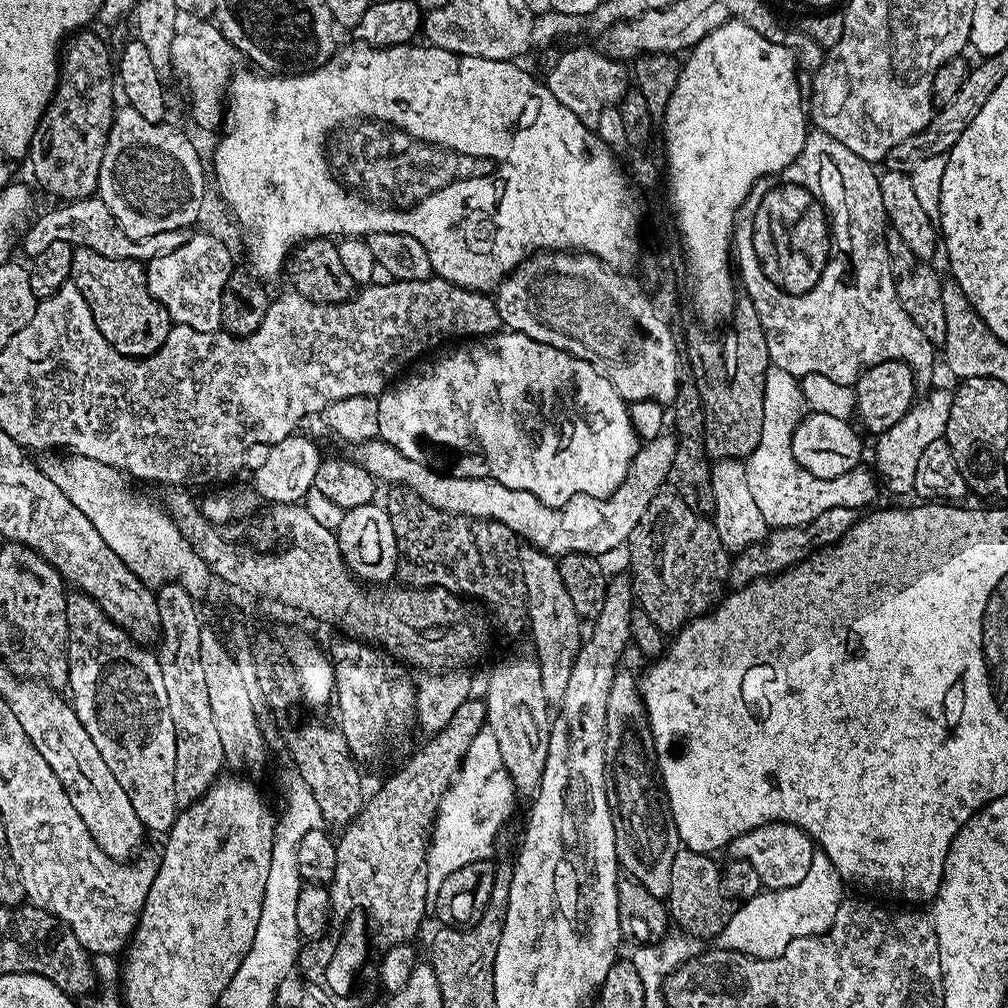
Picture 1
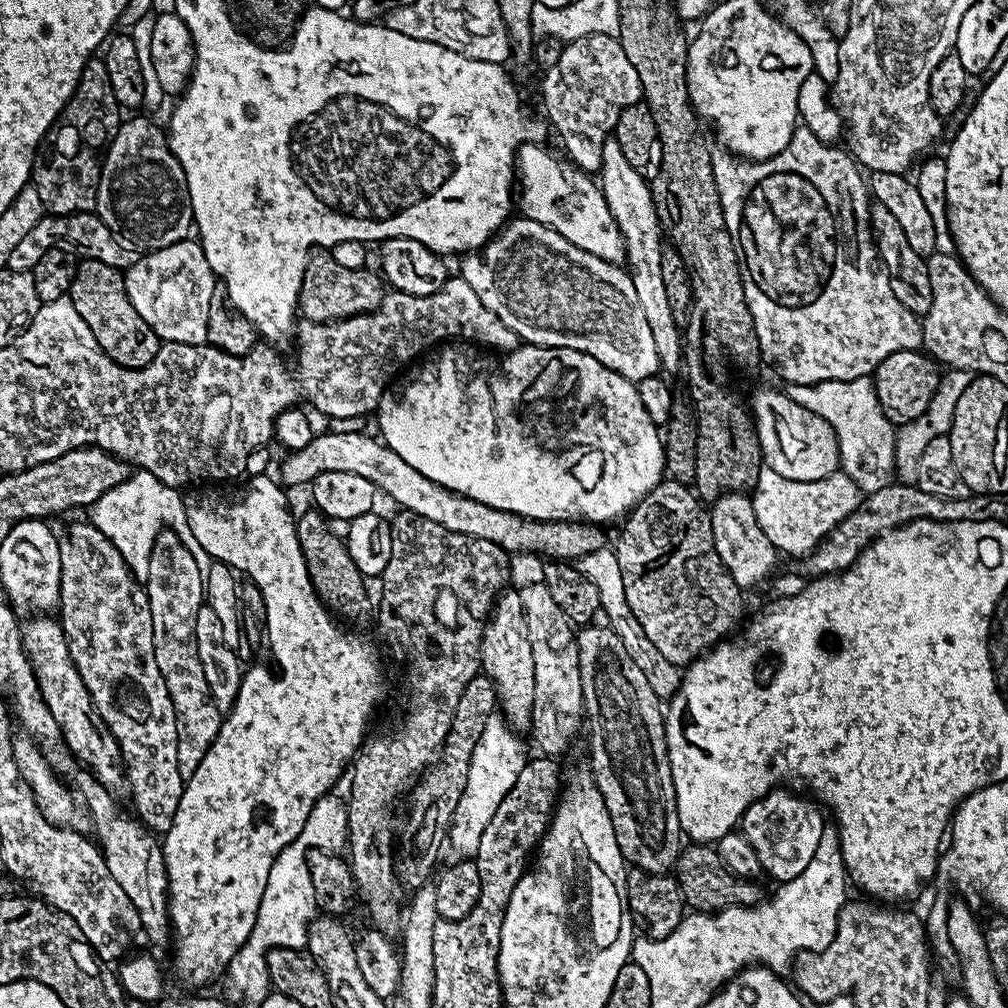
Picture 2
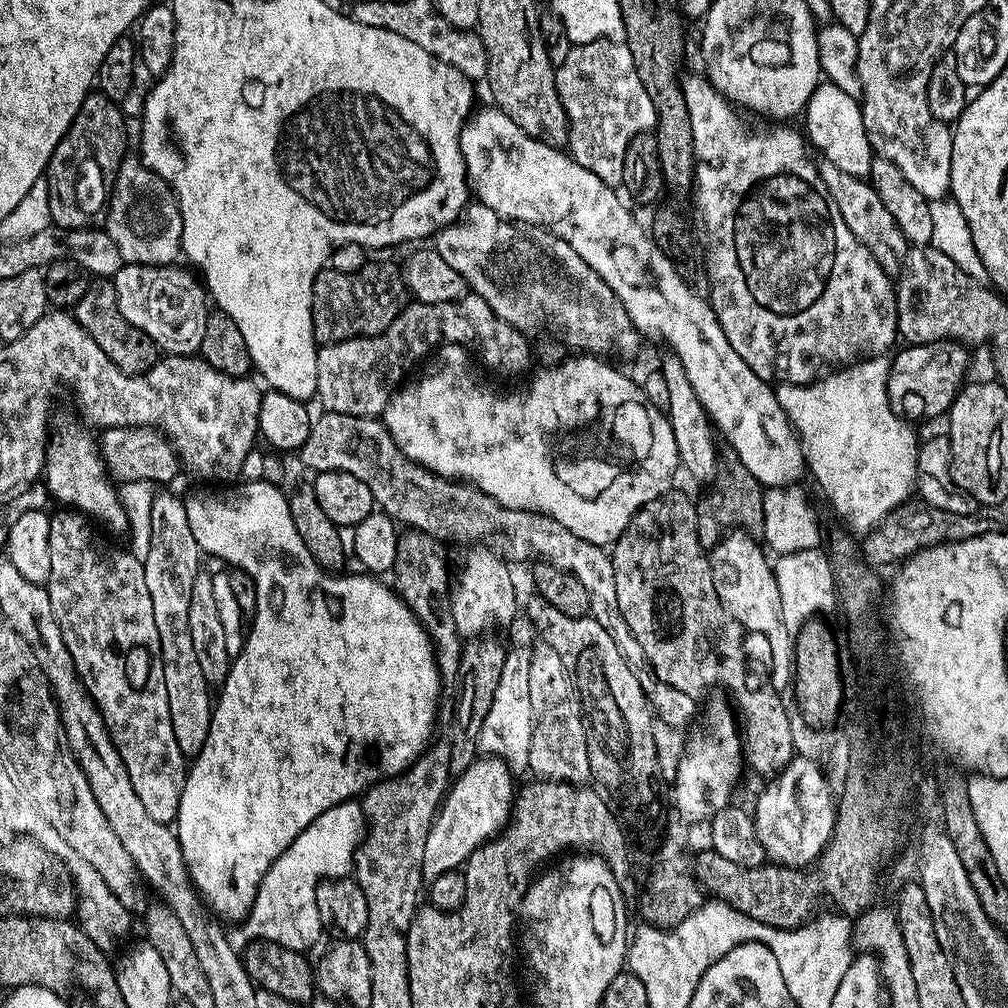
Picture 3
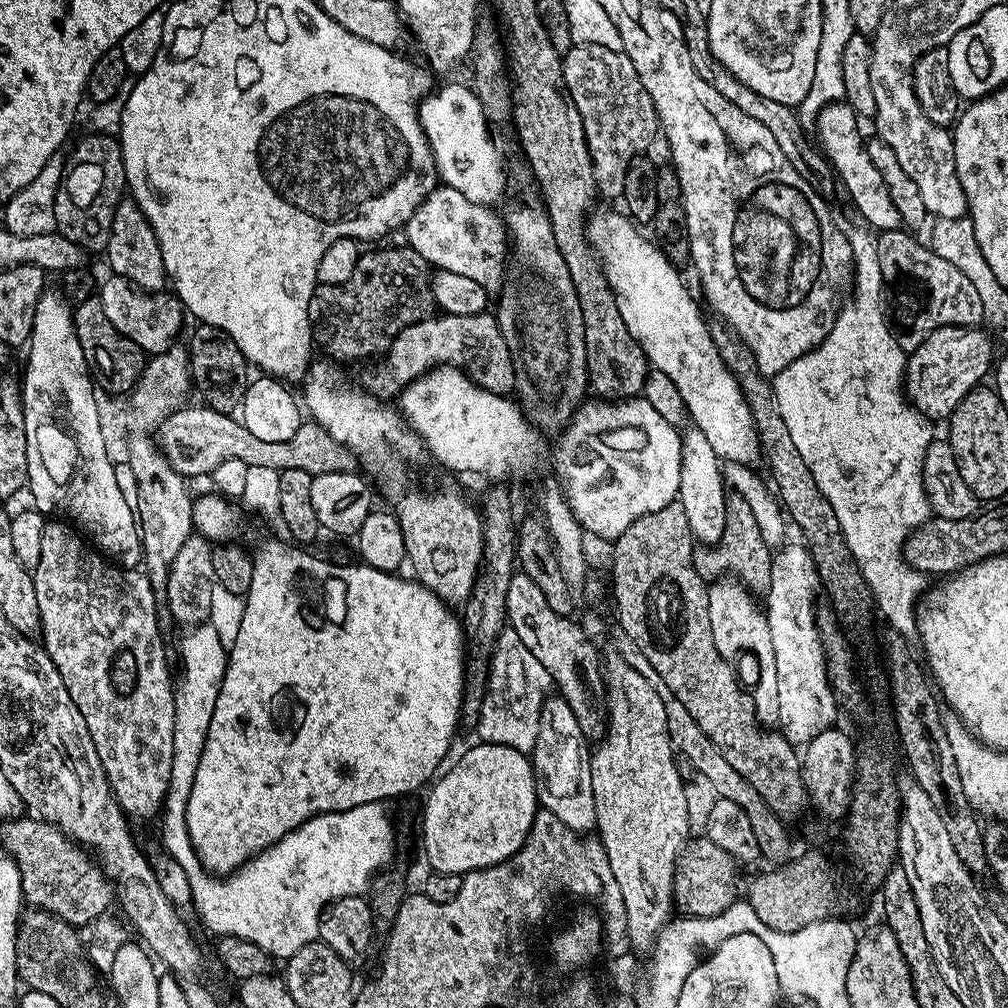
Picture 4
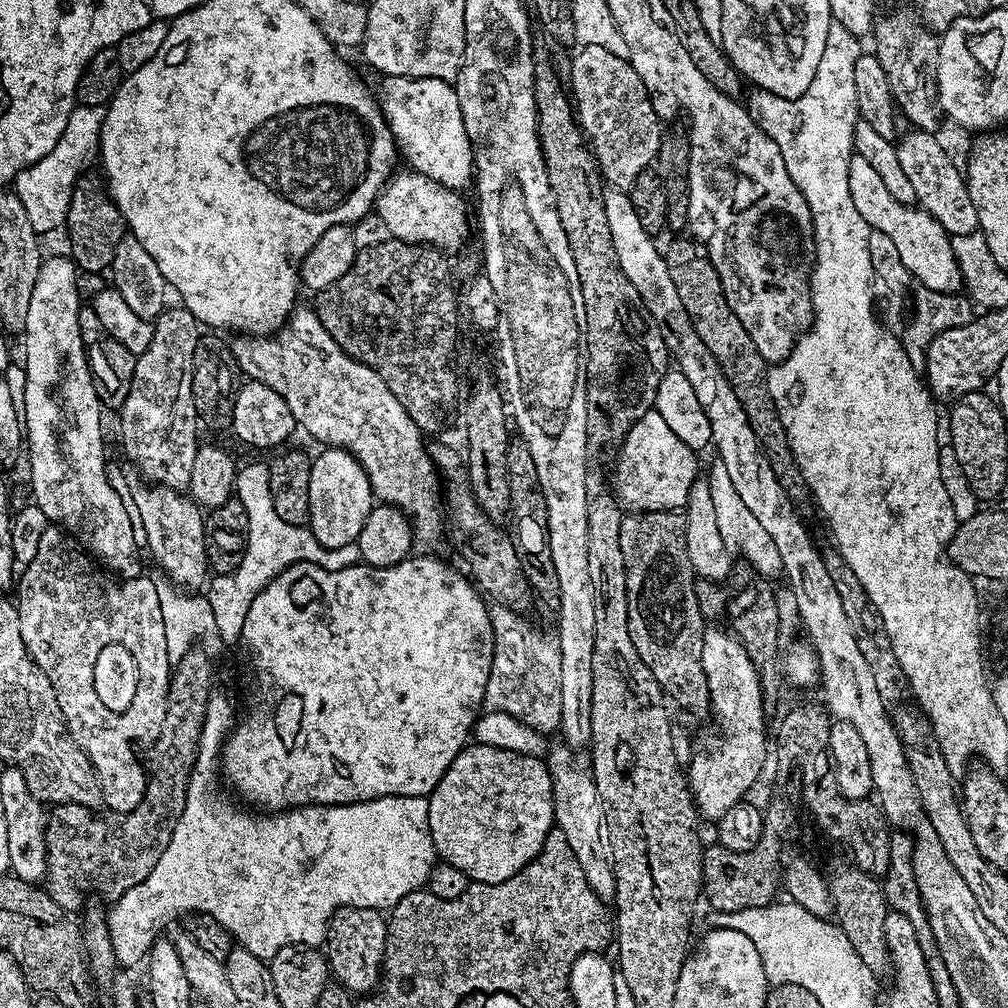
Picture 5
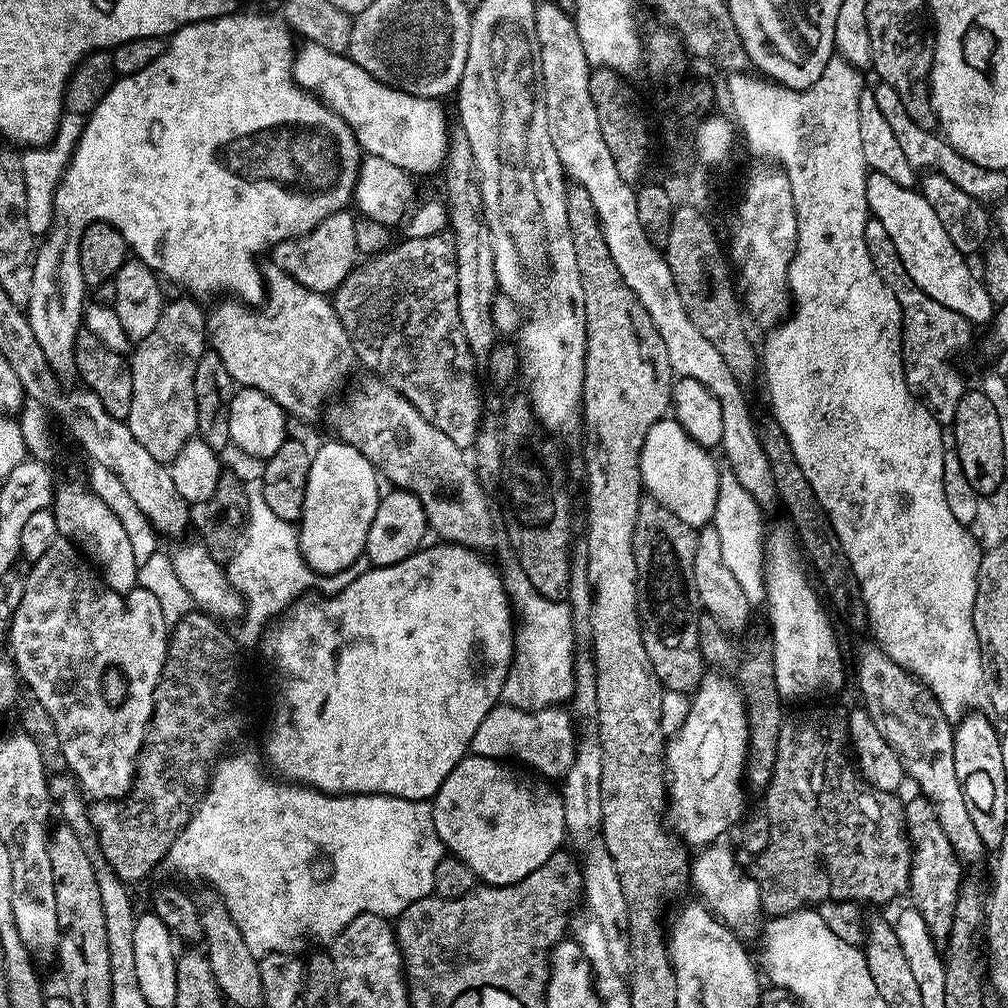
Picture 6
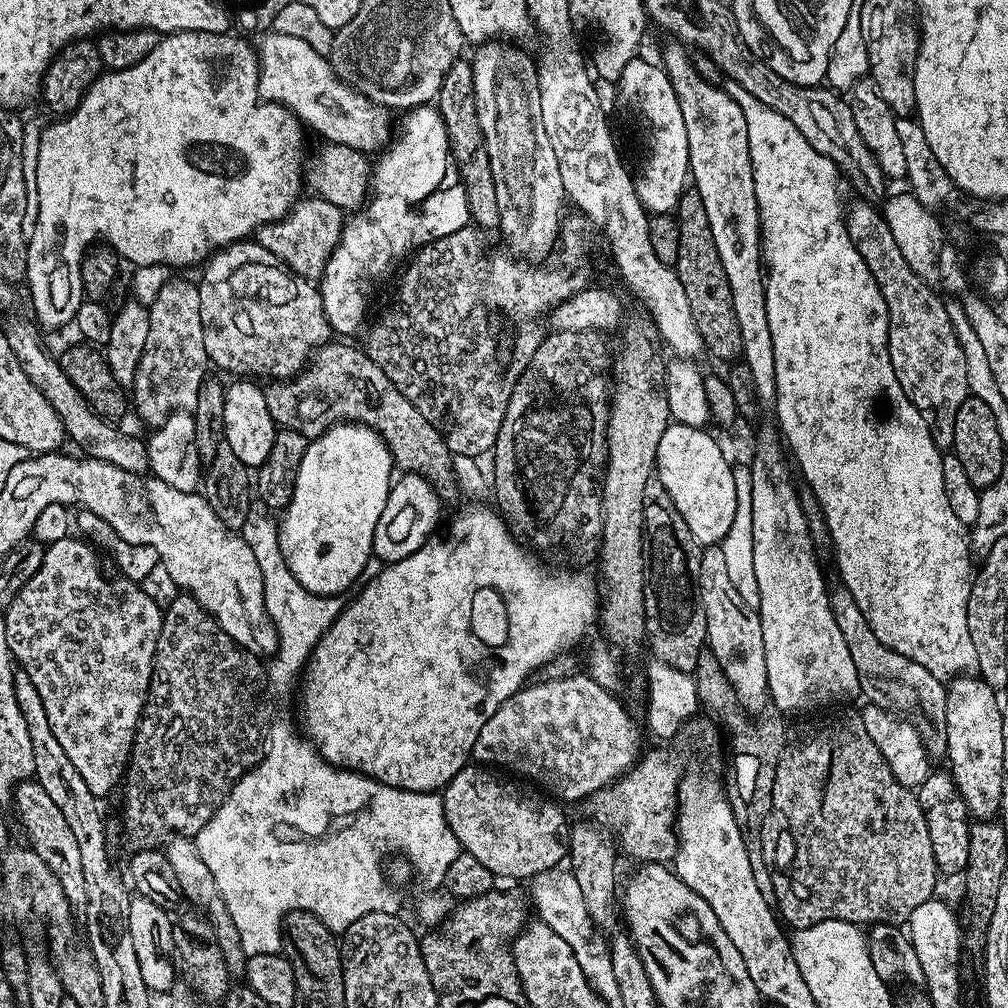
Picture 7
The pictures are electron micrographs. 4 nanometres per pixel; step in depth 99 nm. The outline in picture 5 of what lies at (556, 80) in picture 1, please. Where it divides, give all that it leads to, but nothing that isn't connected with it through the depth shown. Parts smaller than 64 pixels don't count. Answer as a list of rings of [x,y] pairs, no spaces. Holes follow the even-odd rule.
[[[589,44],[579,51],[572,60],[572,88],[570,84],[578,123],[590,141],[601,177],[609,185],[612,183],[613,189],[631,189],[638,174],[649,171],[659,154],[662,121],[650,102],[642,78],[638,78],[624,56]]]

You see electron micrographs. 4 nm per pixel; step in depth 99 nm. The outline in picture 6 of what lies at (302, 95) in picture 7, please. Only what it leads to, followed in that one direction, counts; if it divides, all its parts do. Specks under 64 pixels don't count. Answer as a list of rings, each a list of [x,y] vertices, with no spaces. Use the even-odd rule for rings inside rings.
[[[301,43],[295,49],[292,57],[292,77],[296,80],[299,88],[304,88],[323,100],[326,107],[338,113],[349,124],[352,133],[355,134],[361,149],[367,155],[386,158],[386,162],[394,162],[403,172],[417,174],[416,172],[439,173],[448,159],[448,133],[450,123],[448,116],[439,99],[431,96],[415,96],[404,92],[401,88],[391,84],[383,84],[378,78],[374,78],[362,66],[358,66],[347,54],[326,50],[326,46],[317,44]]]

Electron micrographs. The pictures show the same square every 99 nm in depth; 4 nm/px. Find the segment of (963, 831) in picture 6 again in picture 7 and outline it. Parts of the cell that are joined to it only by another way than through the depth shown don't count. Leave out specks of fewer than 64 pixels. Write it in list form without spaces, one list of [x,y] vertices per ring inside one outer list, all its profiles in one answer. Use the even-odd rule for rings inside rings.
[[[843,586],[833,587],[830,592],[834,622],[838,622],[838,630],[842,630],[842,638],[846,638],[846,646],[850,649],[850,658],[854,658],[854,666],[858,670],[858,682],[865,701],[884,708],[893,714],[903,714],[908,718],[921,716],[936,729],[930,736],[930,752],[933,757],[943,757],[948,750],[944,737],[944,719],[946,718],[946,698],[948,689],[945,681],[938,679],[926,666],[918,666],[910,658],[890,650],[882,642],[878,642],[878,634],[870,630],[870,622],[866,622],[866,614],[858,610],[858,602]]]

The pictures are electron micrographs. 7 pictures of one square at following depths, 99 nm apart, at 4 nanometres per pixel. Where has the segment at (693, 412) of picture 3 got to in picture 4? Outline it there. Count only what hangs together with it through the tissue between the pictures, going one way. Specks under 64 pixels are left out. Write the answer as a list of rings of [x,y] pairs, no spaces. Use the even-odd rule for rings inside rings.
[[[695,426],[683,429],[680,438],[680,490],[678,503],[686,510],[686,520],[690,522],[693,541],[702,544],[717,544],[722,538],[722,530],[726,526],[726,502],[728,496],[724,487],[724,469],[718,454],[714,454],[714,446],[710,446],[706,434]]]

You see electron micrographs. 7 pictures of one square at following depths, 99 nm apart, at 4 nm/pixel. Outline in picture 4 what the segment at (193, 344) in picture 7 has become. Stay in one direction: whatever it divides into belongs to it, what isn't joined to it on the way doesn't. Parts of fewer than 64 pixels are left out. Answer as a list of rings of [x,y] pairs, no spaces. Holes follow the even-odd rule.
[[[173,344],[164,353],[153,355],[145,363],[143,374],[130,394],[131,438],[126,461],[134,472],[137,484],[134,510],[140,526],[142,564],[145,575],[158,594],[167,591],[171,564],[185,545],[186,539],[194,534],[194,498],[188,490],[187,479],[170,466],[153,434],[159,429],[161,422],[185,403],[184,398],[189,388],[192,388],[189,349],[185,345]]]

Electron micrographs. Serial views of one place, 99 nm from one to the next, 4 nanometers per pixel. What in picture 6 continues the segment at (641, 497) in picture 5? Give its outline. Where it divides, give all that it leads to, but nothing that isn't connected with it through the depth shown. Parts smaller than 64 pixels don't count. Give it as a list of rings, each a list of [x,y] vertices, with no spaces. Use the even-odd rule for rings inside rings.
[[[659,420],[650,426],[650,434],[640,451],[640,483],[643,491],[666,506],[691,528],[701,529],[713,523],[718,501],[720,468],[713,453],[698,443],[672,444],[672,428]]]

